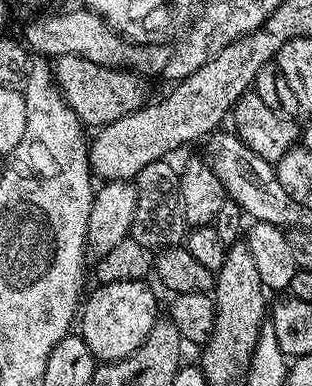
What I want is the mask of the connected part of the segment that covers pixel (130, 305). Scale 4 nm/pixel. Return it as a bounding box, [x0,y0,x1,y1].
[79,280,159,361]

